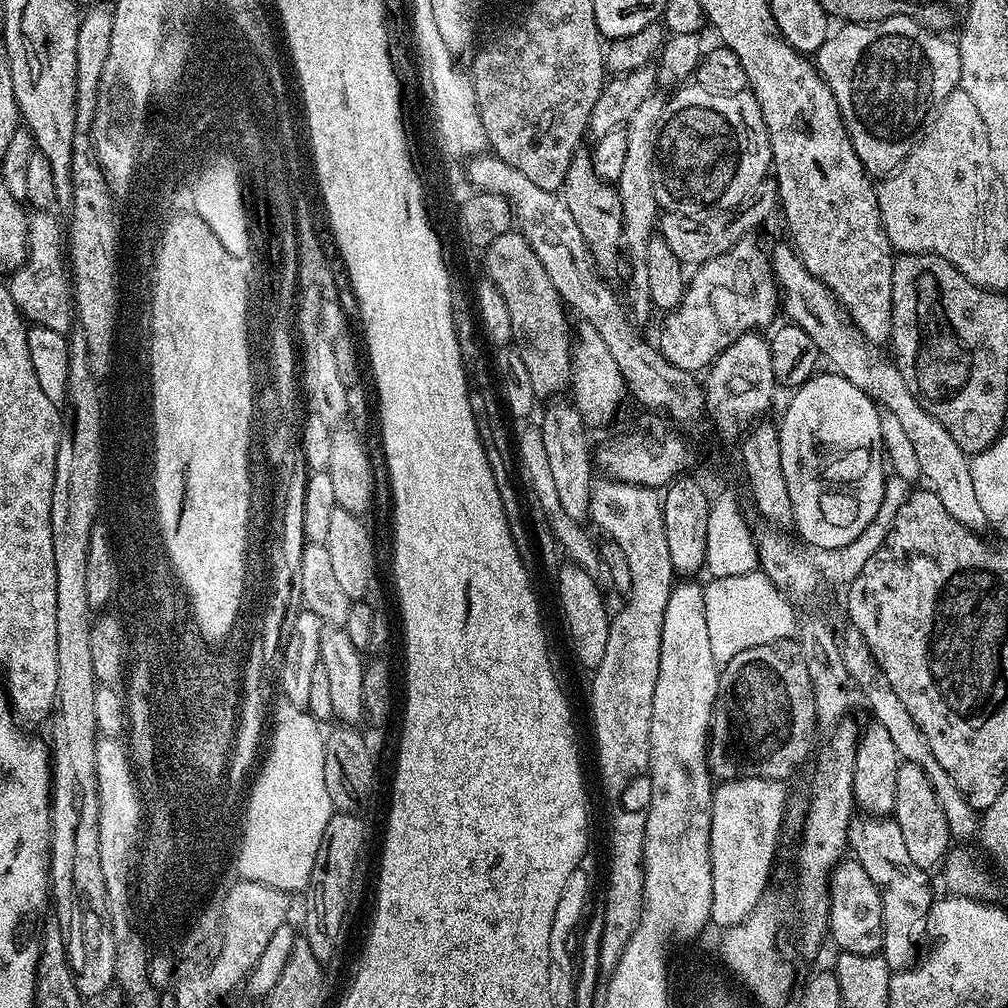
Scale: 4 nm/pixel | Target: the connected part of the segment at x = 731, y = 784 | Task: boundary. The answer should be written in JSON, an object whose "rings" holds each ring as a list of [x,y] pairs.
{"rings":[[[746,776],[739,780],[725,780],[715,785],[712,793],[712,821],[710,822],[710,870],[714,882],[711,923],[721,924],[727,930],[741,924],[764,896],[773,875],[772,859],[776,856],[776,843],[780,840],[780,827],[784,824],[784,807],[788,804],[785,781]]]}

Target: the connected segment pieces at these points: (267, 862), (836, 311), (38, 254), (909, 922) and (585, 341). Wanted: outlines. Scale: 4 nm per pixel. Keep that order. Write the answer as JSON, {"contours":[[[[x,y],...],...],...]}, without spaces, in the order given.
{"contours":[[[[288,700],[279,706],[276,741],[268,767],[252,795],[248,812],[248,836],[244,836],[244,856],[240,868],[258,884],[265,884],[289,894],[307,889],[314,870],[323,831],[334,809],[326,794],[324,741],[321,721],[303,708],[288,707]]],[[[787,243],[784,244],[777,246],[776,253],[773,251],[770,259],[772,261],[772,271],[779,287],[782,289],[782,308],[783,311],[784,308],[788,311],[787,319],[791,323],[797,324],[802,330],[806,330],[806,334],[810,334],[817,353],[823,359],[825,356],[836,367],[833,368],[835,375],[846,378],[846,382],[858,386],[858,390],[865,392],[881,409],[891,412],[899,419],[900,425],[906,430],[907,437],[910,438],[911,445],[914,446],[915,457],[918,458],[918,466],[920,467],[920,475],[924,480],[928,479],[927,487],[938,498],[938,502],[942,502],[942,506],[946,506],[949,514],[957,522],[962,522],[962,526],[966,526],[971,532],[983,533],[983,528],[987,529],[989,522],[982,510],[982,505],[978,502],[974,490],[974,481],[970,479],[969,457],[958,446],[958,442],[954,442],[954,438],[950,438],[946,426],[942,426],[942,422],[938,422],[933,416],[926,414],[926,410],[922,410],[922,406],[918,406],[918,402],[910,394],[910,386],[906,386],[906,378],[902,378],[902,374],[897,370],[895,363],[880,364],[879,358],[872,353],[875,352],[873,345],[869,344],[845,318],[840,306],[833,299],[832,292],[820,280],[811,276],[795,251]]],[[[40,210],[28,222],[28,259],[17,272],[11,273],[7,281],[10,294],[14,294],[14,302],[25,321],[41,328],[49,328],[55,332],[67,333],[68,327],[74,324],[74,293],[70,287],[70,272],[66,267],[66,232],[48,210]]],[[[894,818],[860,819],[848,829],[850,852],[862,870],[870,874],[880,891],[883,916],[883,946],[880,954],[893,972],[904,971],[917,961],[917,931],[923,929],[934,901],[932,884],[928,881],[929,873],[910,859],[902,830],[898,830],[898,822]]],[[[587,326],[581,327],[574,340],[572,350],[572,382],[570,393],[576,399],[575,411],[579,412],[589,429],[604,428],[616,416],[624,396],[626,400],[626,385],[622,378],[622,370],[618,370],[618,362],[610,354],[606,342],[596,331]]]]}

